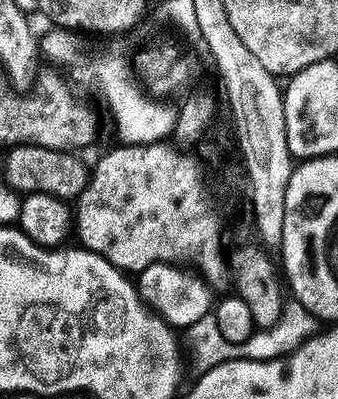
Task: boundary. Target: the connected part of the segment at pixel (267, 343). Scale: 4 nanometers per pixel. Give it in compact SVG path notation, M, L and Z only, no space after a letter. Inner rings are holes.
M294 298L288 299L284 305L281 316L277 323L266 327L262 330L256 330L251 334L249 340L245 342L233 342L225 339L218 327L214 313L206 314L197 320L197 323L190 326L187 334L190 334L193 346L195 348L195 360L197 362L197 370L204 371L217 364L227 363L233 359L257 359L259 361L267 361L283 357L290 354L299 347L304 340L310 338L318 329L318 319L313 317L307 308Z

